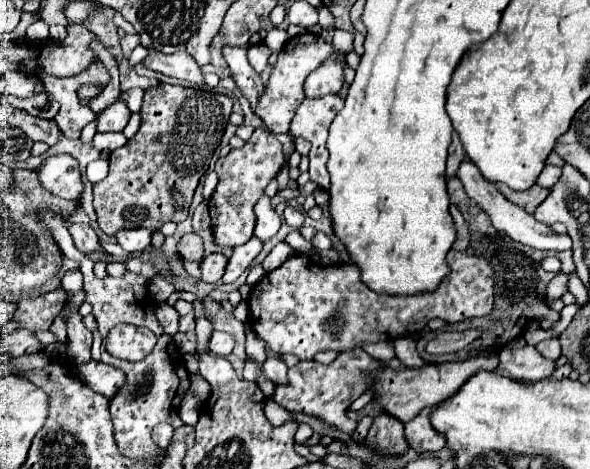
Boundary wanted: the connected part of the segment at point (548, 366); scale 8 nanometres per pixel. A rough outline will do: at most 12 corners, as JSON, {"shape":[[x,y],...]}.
{"shape":[[534,346],[504,348],[498,372],[536,382],[552,376],[556,362]]}

